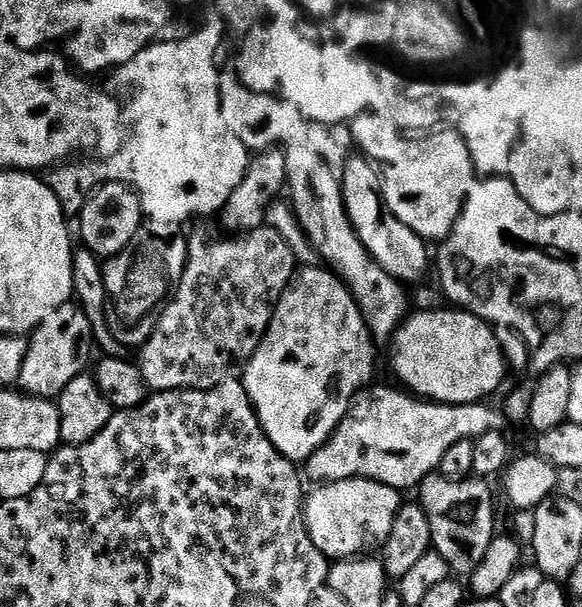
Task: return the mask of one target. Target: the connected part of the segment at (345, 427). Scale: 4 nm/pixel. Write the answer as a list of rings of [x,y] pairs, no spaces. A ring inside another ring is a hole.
[[[369,385],[352,399],[347,418],[340,421],[325,446],[318,448],[318,452],[308,457],[306,469],[313,478],[313,483],[369,478],[395,490],[407,492],[411,486],[412,489],[419,487],[424,478],[439,471],[442,458],[454,445],[460,441],[473,441],[486,432],[503,431],[506,426],[503,409],[496,407],[495,410],[494,407],[488,406],[492,404],[467,402],[465,406],[445,406],[443,402],[421,400],[395,385],[394,387],[376,385]]]

